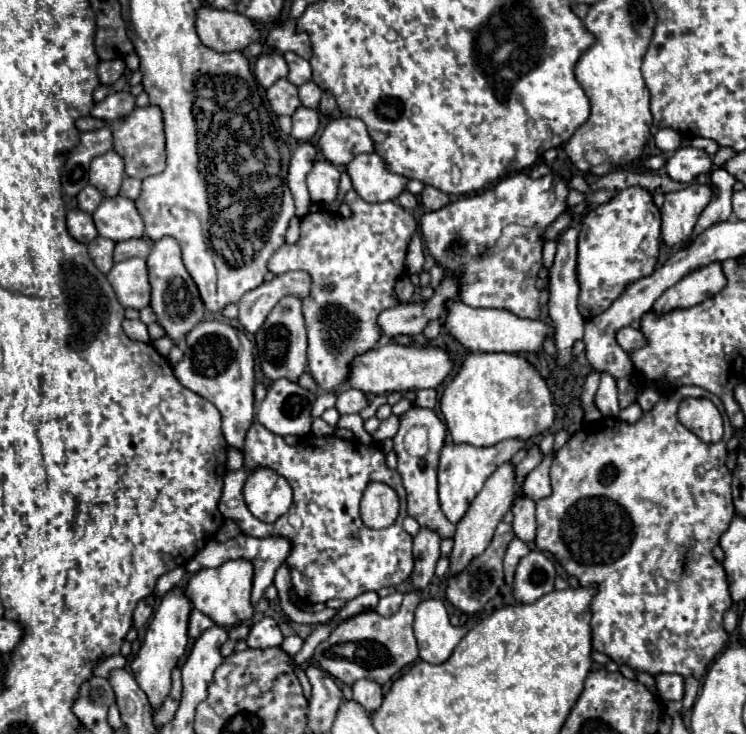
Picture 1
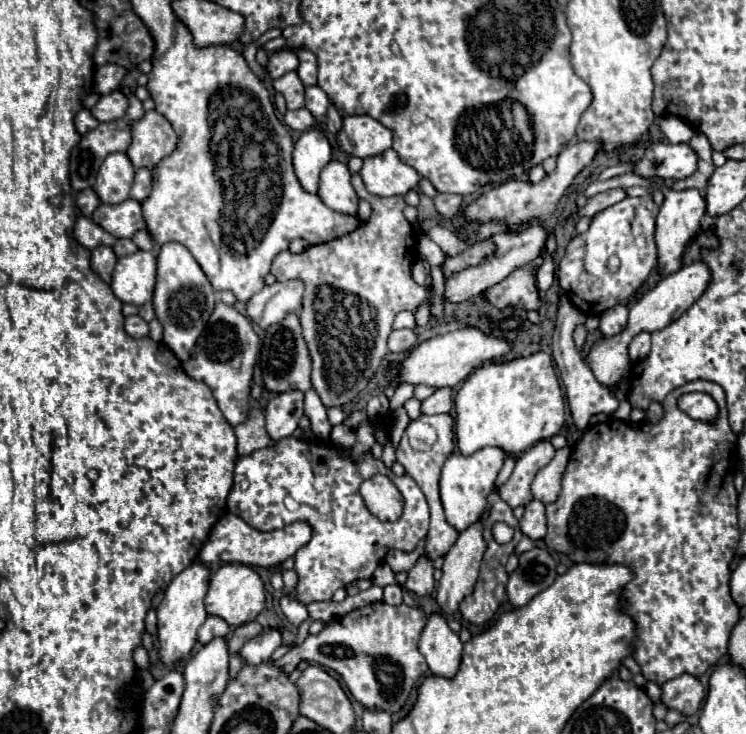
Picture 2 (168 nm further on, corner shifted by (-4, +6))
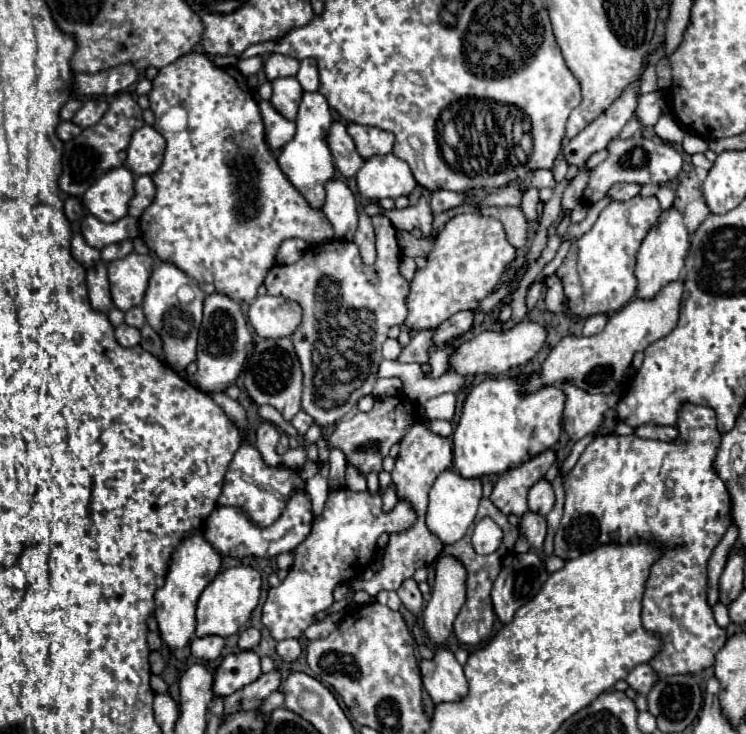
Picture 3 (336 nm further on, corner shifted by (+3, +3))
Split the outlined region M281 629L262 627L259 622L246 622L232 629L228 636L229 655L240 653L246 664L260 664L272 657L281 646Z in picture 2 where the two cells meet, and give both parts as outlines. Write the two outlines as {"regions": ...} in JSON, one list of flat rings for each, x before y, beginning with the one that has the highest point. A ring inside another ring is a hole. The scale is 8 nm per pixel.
{"regions":[[[246,622,242,626,237,626,235,629,232,629,232,633,228,636,228,647,229,655,237,654,246,643,246,641,251,638,255,638,260,635,260,631,263,630,263,627,259,622]],[[263,627,260,635,246,641,239,651,246,664,260,664,272,657,274,650,281,646,281,629,273,627]]]}

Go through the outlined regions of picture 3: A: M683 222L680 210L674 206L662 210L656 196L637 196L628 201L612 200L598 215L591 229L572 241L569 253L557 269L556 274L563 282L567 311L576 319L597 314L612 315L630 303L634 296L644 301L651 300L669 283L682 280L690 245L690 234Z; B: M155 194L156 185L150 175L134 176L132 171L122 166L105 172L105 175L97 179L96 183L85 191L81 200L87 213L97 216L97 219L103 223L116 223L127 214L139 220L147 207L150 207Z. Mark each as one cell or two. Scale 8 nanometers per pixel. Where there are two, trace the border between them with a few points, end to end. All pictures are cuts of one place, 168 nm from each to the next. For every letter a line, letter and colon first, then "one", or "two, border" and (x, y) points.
A: two, border (662, 210), (656, 223), (644, 236), (636, 252), (634, 266), (636, 295)
B: two, border (136, 176), (133, 183), (134, 194), (128, 203), (128, 213)

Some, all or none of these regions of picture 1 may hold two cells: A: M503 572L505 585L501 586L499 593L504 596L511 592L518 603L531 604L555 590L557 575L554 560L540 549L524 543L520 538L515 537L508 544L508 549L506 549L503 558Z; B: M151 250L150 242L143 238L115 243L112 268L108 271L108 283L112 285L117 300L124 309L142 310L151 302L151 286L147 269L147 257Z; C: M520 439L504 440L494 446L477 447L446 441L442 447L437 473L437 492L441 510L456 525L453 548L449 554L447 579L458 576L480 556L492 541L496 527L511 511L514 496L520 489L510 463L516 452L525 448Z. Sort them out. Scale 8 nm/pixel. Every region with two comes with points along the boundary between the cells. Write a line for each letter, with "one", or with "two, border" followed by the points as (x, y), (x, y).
A: two, border (532, 547), (516, 564), (510, 584), (510, 591)
B: two, border (146, 259), (135, 256), (115, 263)
C: two, border (509, 461), (505, 461), (487, 478), (481, 490), (471, 500), (465, 513), (456, 525)

